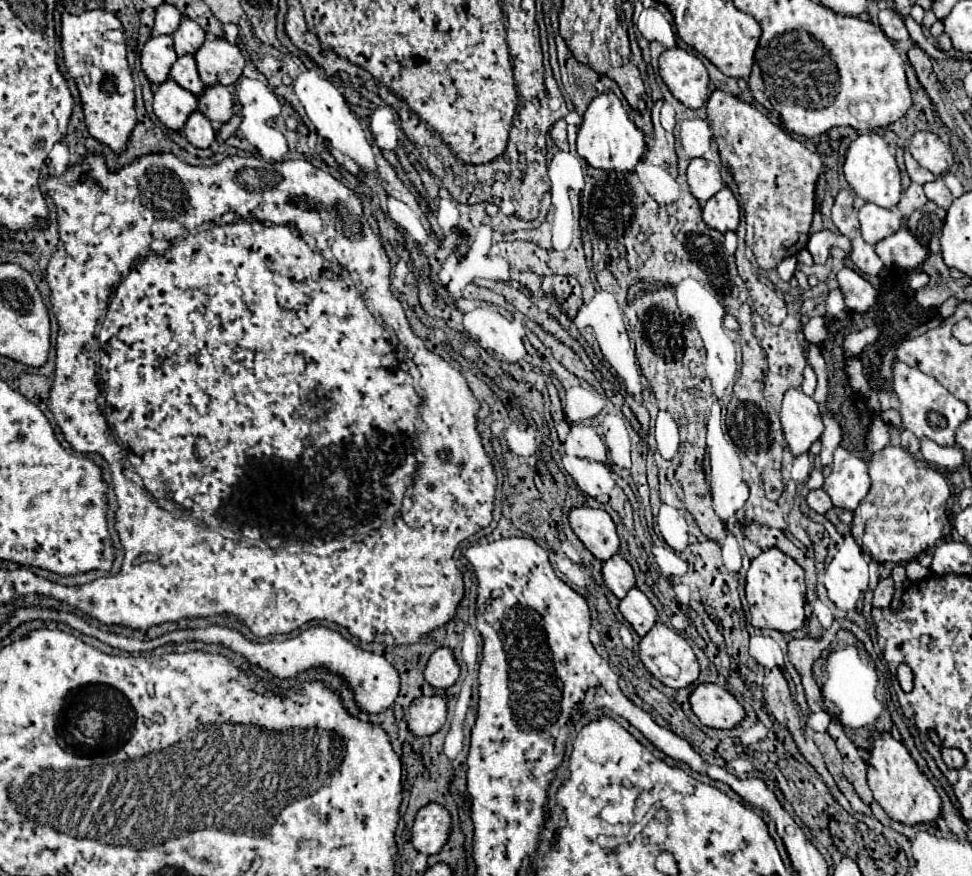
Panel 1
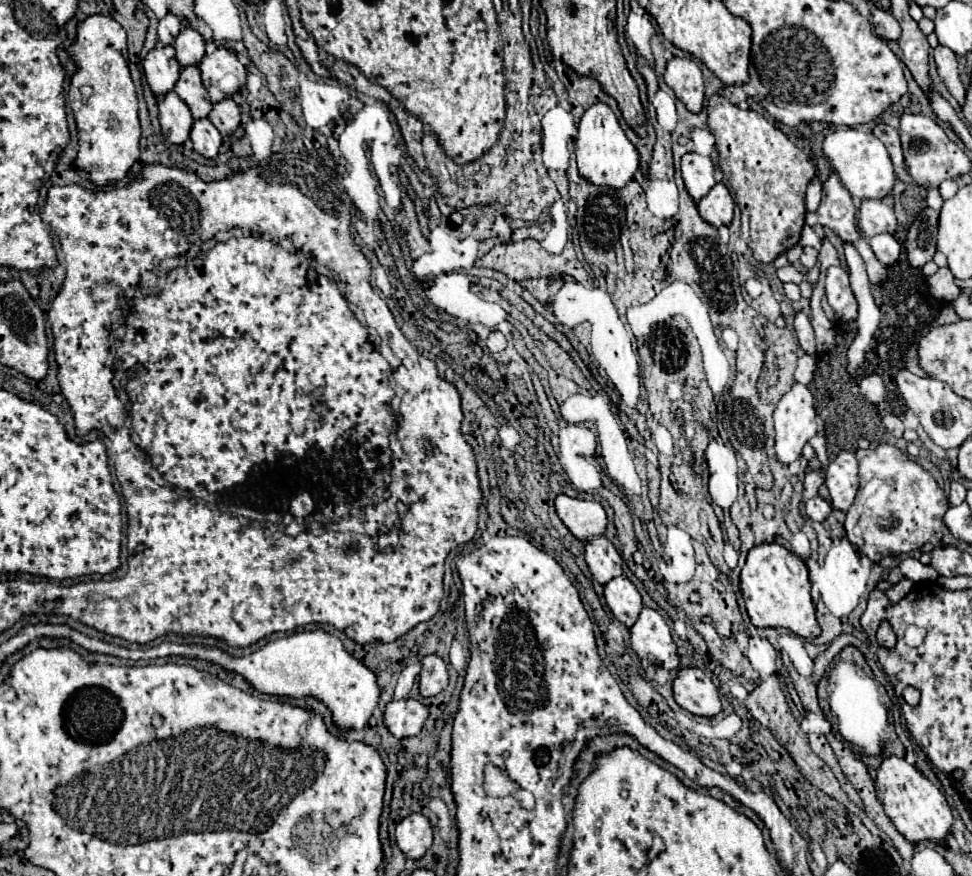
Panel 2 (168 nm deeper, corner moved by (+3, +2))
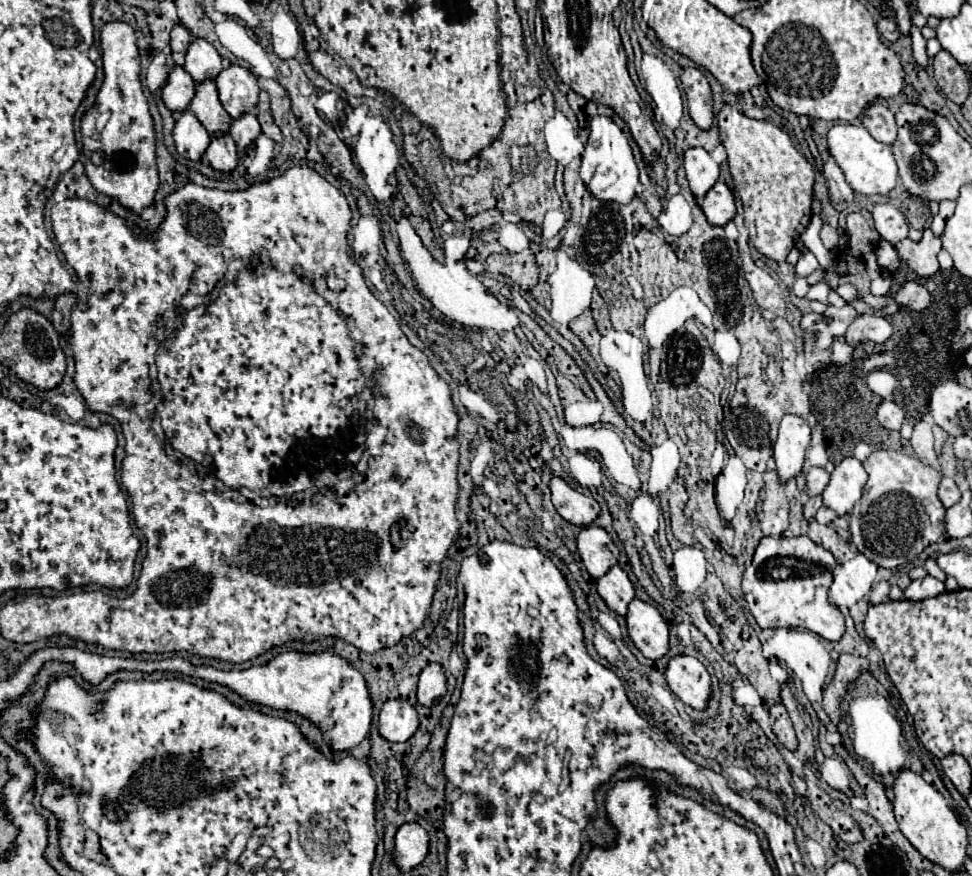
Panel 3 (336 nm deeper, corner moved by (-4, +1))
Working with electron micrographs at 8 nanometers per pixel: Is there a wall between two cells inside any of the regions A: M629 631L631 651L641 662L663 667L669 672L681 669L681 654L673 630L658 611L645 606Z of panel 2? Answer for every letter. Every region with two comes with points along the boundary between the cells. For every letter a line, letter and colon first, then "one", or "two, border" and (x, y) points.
A: one

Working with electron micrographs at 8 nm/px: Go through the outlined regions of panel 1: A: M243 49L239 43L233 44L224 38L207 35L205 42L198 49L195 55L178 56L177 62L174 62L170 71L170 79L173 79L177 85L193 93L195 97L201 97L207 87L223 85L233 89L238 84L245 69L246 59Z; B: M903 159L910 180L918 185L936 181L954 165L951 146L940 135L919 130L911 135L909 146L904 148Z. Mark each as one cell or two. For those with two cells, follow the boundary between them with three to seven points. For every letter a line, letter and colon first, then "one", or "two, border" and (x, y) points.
A: two, border (194, 55), (193, 58), (199, 78), (206, 87)
B: two, border (906, 147), (922, 166), (938, 177)

